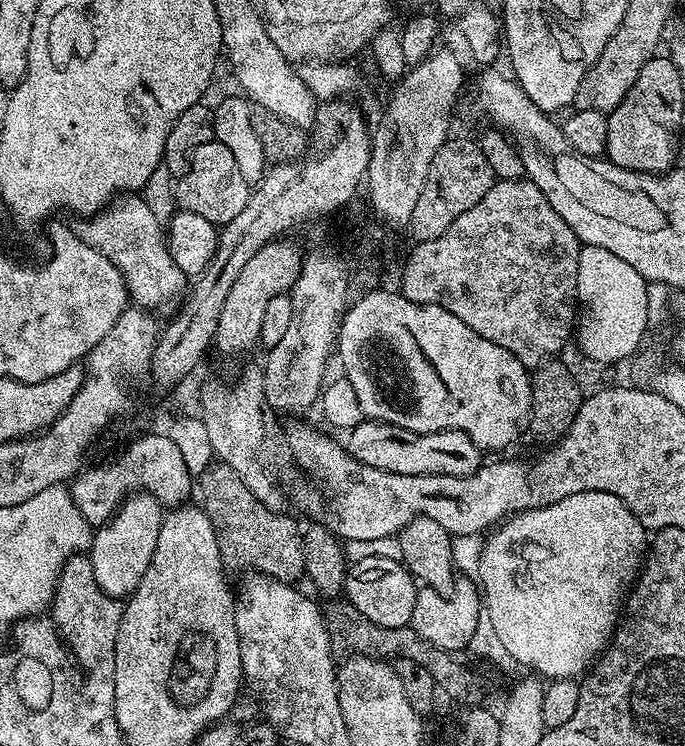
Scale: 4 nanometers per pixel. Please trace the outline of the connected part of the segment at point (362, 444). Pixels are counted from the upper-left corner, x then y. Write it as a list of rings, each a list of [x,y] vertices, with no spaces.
[[[362,419],[347,433],[348,453],[366,466],[386,470],[394,474],[415,476],[469,476],[478,471],[482,463],[482,450],[468,435],[458,430],[431,432],[417,436],[410,430],[402,430],[381,420]]]

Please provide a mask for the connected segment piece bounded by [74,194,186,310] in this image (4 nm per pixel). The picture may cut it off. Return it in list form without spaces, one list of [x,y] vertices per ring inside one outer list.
[[[141,195],[121,197],[95,216],[83,219],[80,224],[74,230],[76,237],[118,266],[135,307],[157,310],[171,300],[181,299],[186,277],[170,254],[163,223],[153,215]]]

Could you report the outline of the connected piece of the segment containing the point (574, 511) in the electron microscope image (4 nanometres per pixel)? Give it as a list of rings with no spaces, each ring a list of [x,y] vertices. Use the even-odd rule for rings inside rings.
[[[579,492],[570,494],[570,498],[562,498],[562,502],[554,502],[545,508],[528,508],[525,512],[517,512],[505,519],[495,530],[487,533],[481,546],[480,561],[475,575],[480,578],[479,591],[482,593],[482,611],[490,614],[490,622],[498,633],[502,646],[506,646],[506,654],[517,665],[531,670],[537,677],[553,680],[570,680],[587,673],[594,661],[607,648],[612,633],[618,627],[618,617],[622,605],[635,585],[641,571],[642,561],[646,556],[646,529],[634,518],[634,514],[614,494],[605,492]]]

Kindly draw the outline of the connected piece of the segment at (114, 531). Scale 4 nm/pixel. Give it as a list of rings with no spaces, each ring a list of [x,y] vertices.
[[[137,492],[121,503],[107,524],[95,529],[90,545],[94,582],[98,582],[107,596],[123,601],[135,592],[138,582],[142,582],[142,574],[146,574],[146,566],[150,566],[150,558],[154,558],[158,530],[162,530],[165,515],[165,509],[150,493]]]

